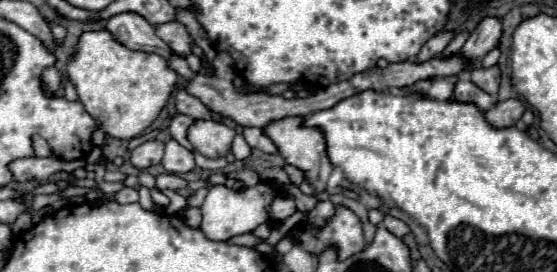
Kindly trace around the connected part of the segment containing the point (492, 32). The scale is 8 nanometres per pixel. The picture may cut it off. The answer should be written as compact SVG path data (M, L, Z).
M486 17L478 23L478 27L472 31L472 35L468 37L468 41L464 43L464 47L460 51L460 55L470 61L468 69L480 67L480 61L498 43L500 35L502 35L500 17Z

